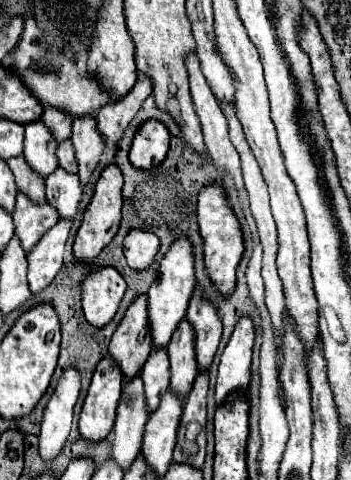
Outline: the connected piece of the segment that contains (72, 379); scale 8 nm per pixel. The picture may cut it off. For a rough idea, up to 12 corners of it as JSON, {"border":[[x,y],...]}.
{"border":[[66,369],[42,417],[40,457],[56,459],[70,435],[80,375]]}

